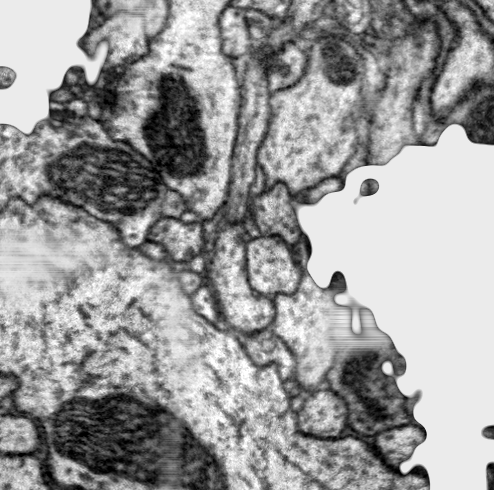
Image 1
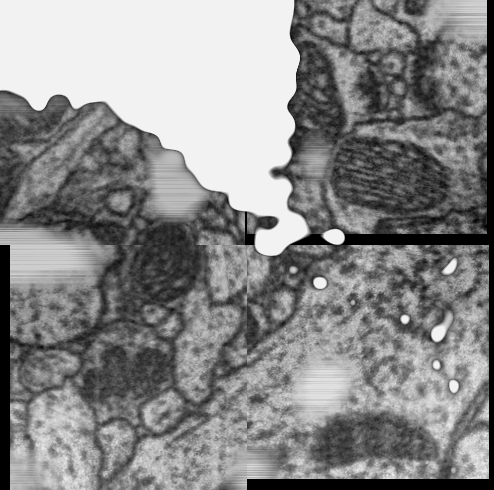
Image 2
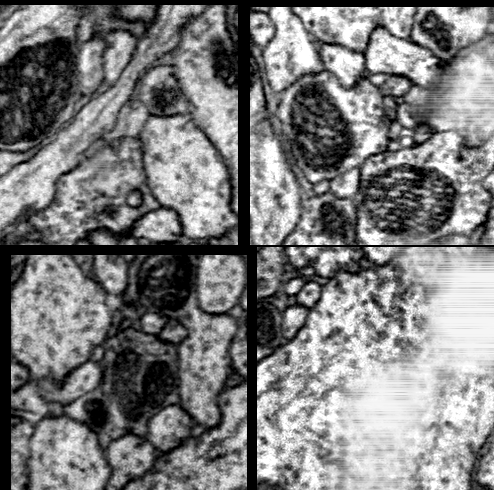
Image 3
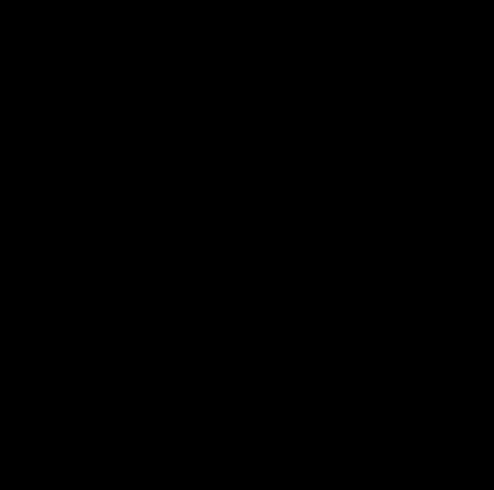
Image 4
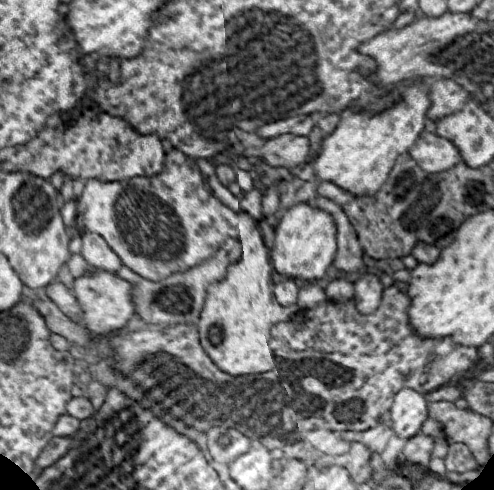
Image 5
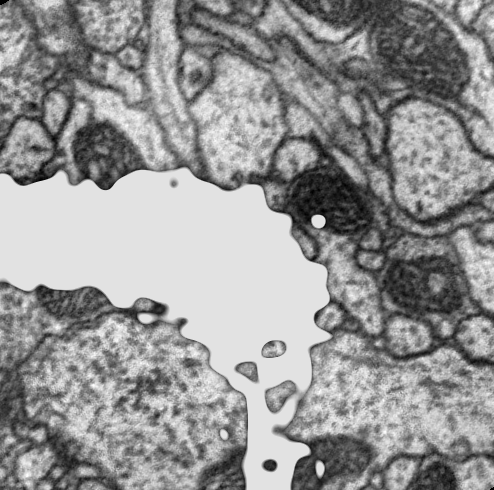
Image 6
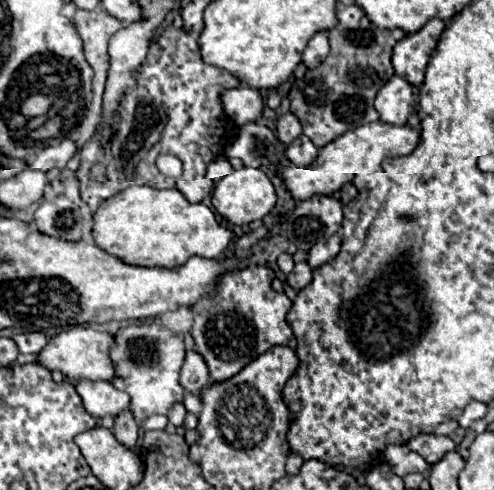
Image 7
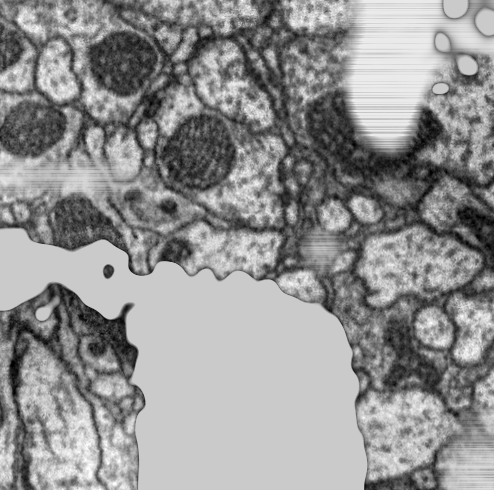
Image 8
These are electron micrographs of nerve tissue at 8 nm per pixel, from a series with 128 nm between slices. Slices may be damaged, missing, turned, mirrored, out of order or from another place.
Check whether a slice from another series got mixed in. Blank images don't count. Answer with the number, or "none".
none

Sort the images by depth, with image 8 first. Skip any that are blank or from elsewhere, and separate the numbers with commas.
8, 5, 7, 3, 2, 6, 1

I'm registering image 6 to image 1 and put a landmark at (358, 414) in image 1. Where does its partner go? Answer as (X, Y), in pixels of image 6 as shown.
(433, 319)

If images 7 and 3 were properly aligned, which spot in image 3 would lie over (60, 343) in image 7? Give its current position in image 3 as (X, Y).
(282, 58)

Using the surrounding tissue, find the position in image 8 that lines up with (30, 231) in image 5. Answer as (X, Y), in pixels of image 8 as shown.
(111, 76)

